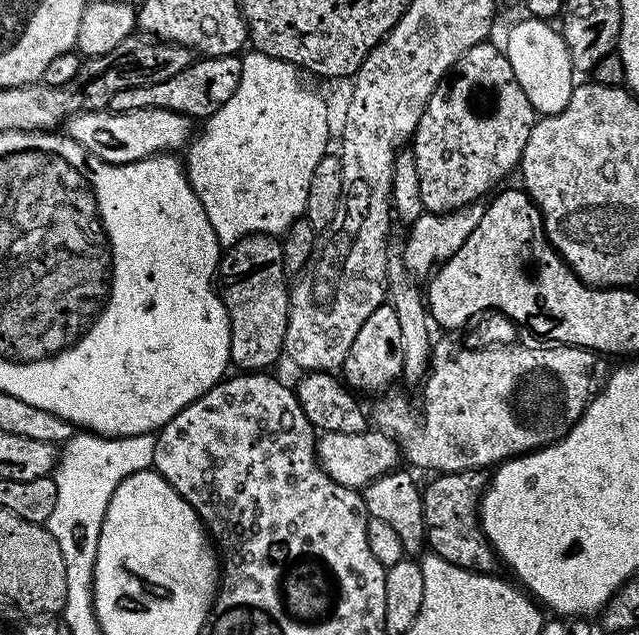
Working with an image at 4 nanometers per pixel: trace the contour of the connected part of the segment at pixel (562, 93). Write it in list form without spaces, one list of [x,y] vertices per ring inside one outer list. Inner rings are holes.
[[[525,17],[522,23],[510,29],[503,42],[503,50],[511,61],[511,69],[515,69],[515,81],[519,81],[523,93],[527,93],[527,101],[531,101],[538,116],[559,113],[567,101],[571,101],[575,86],[573,62],[567,53],[565,38],[552,22]]]

